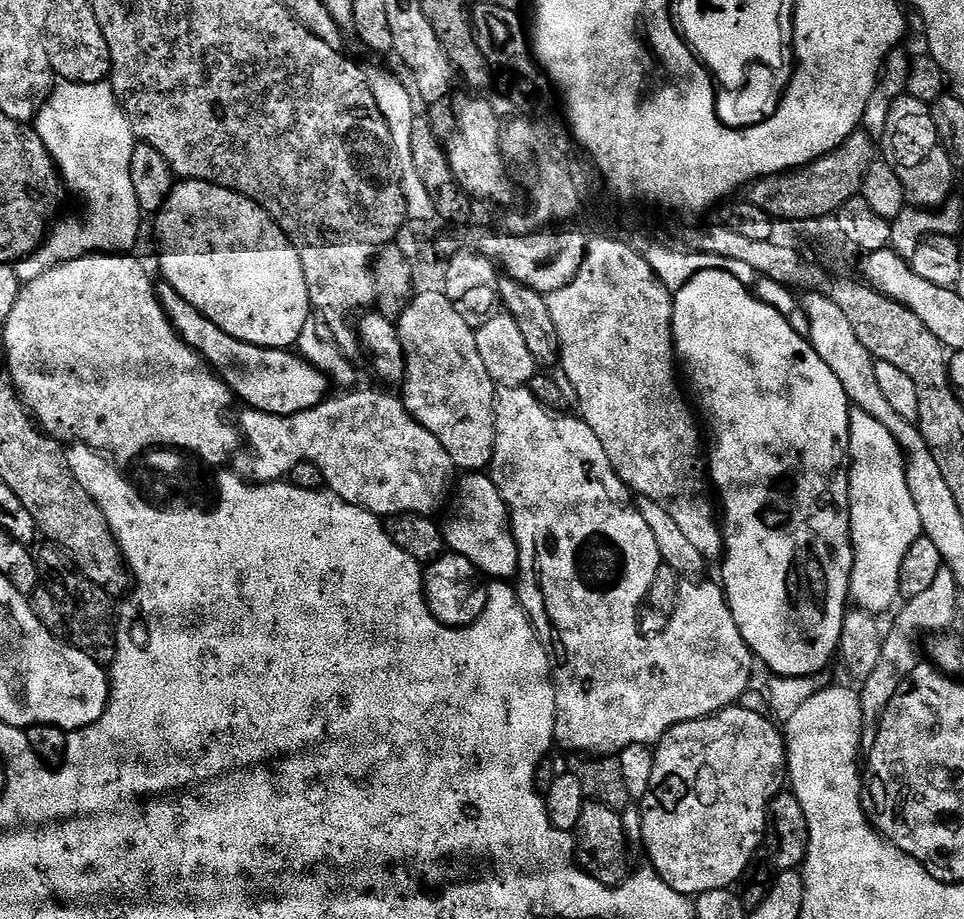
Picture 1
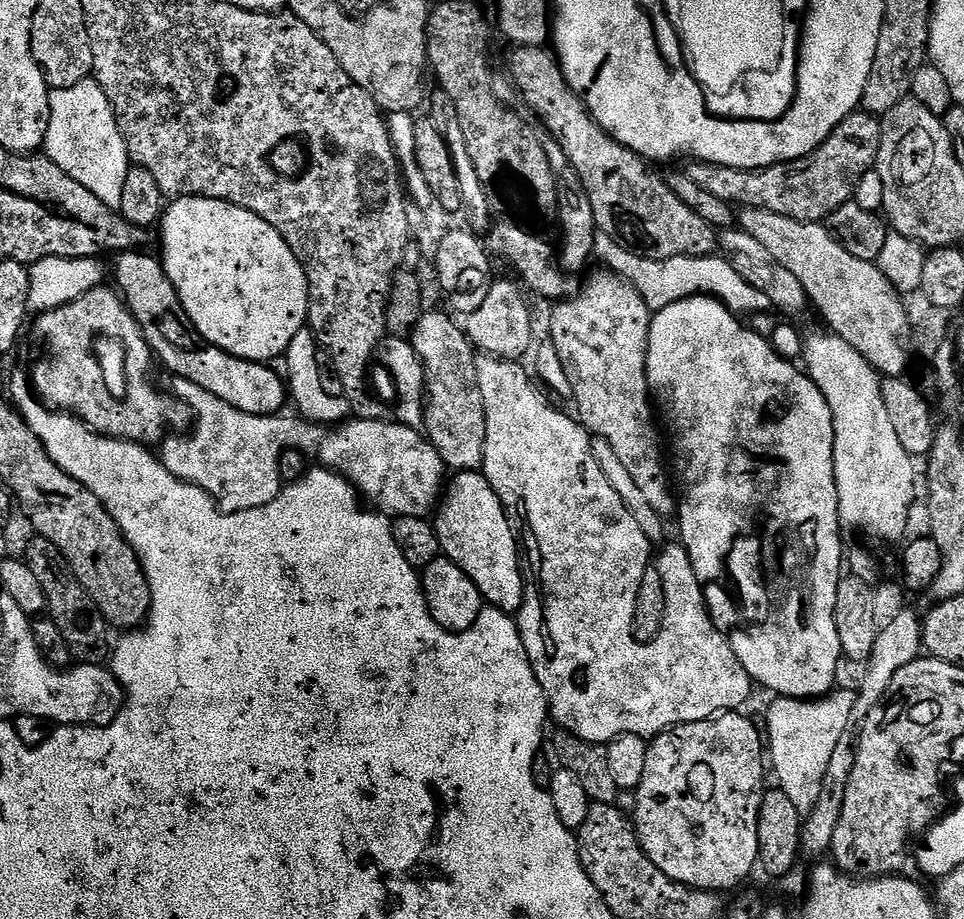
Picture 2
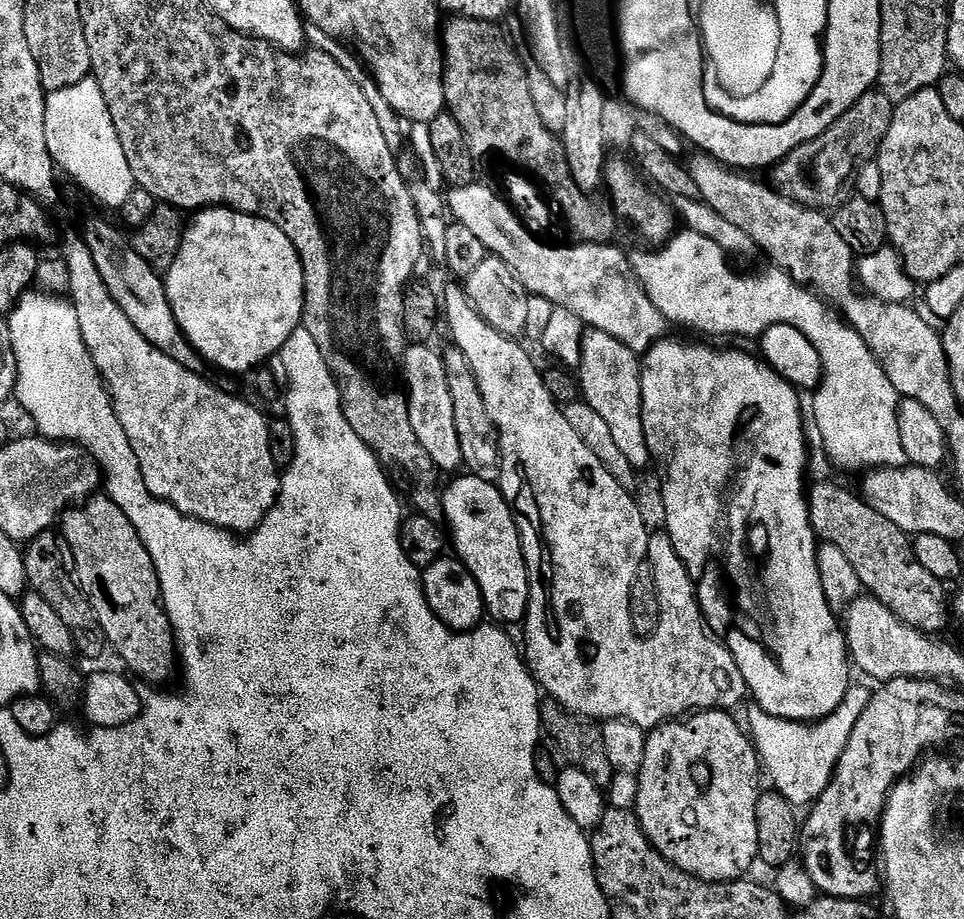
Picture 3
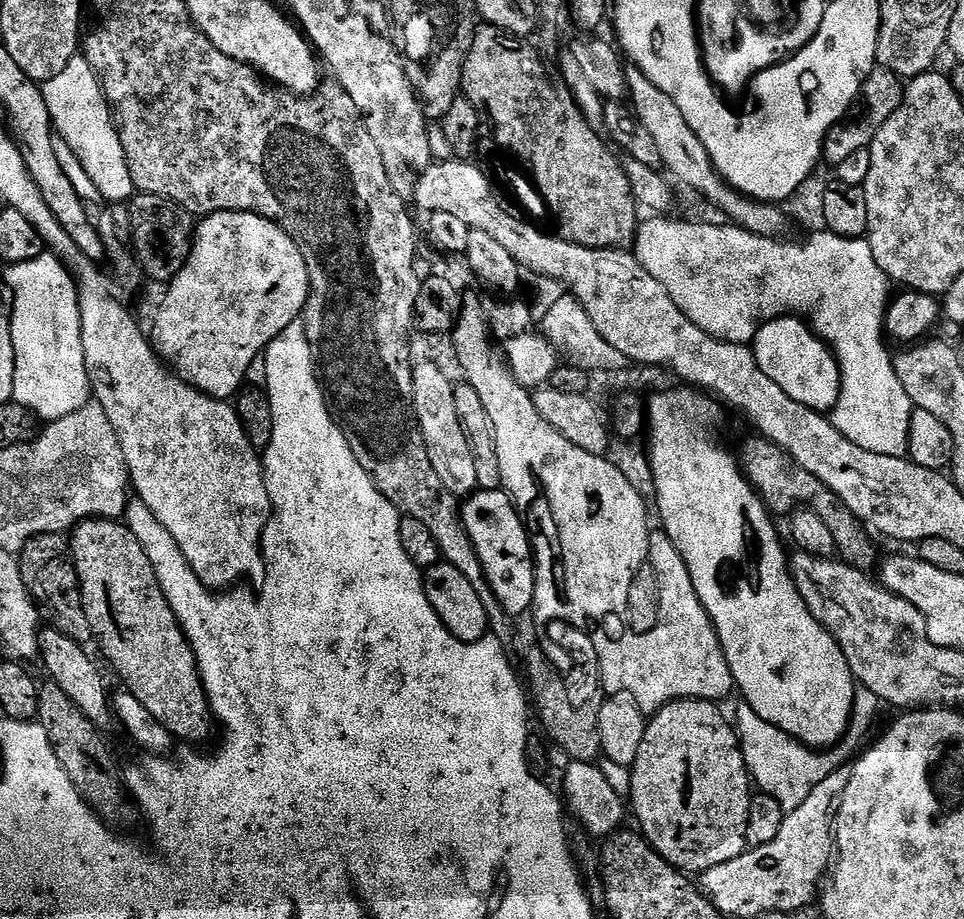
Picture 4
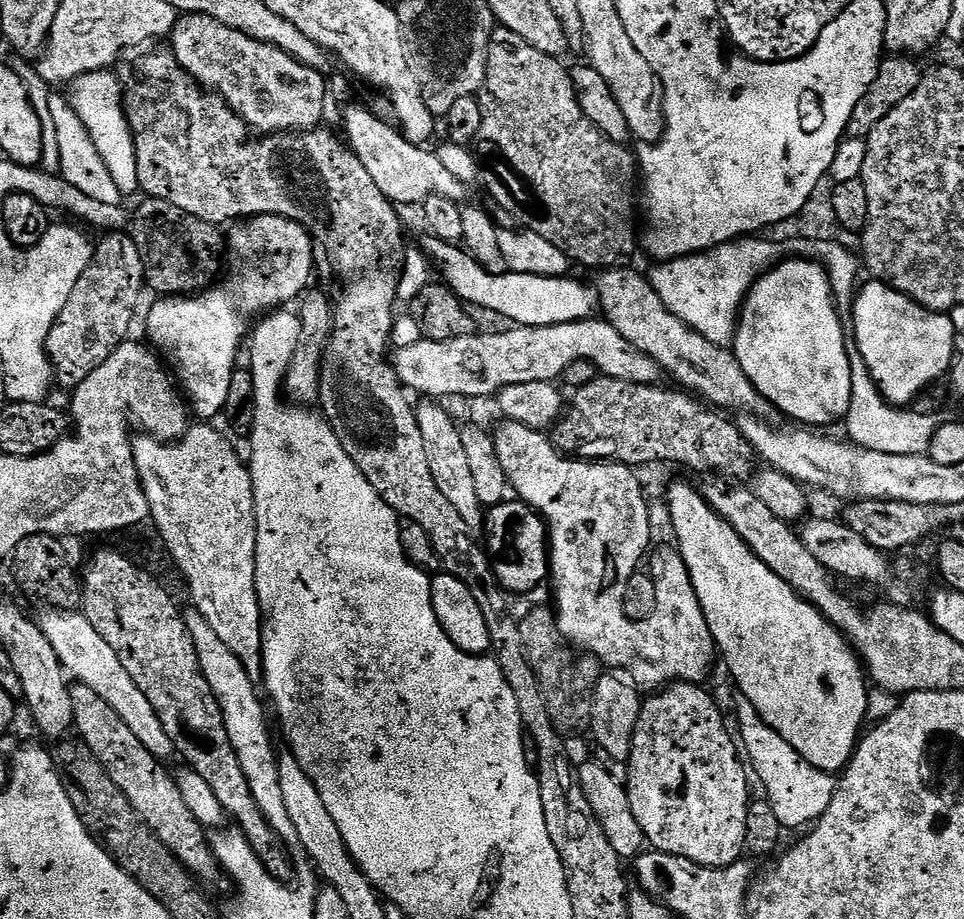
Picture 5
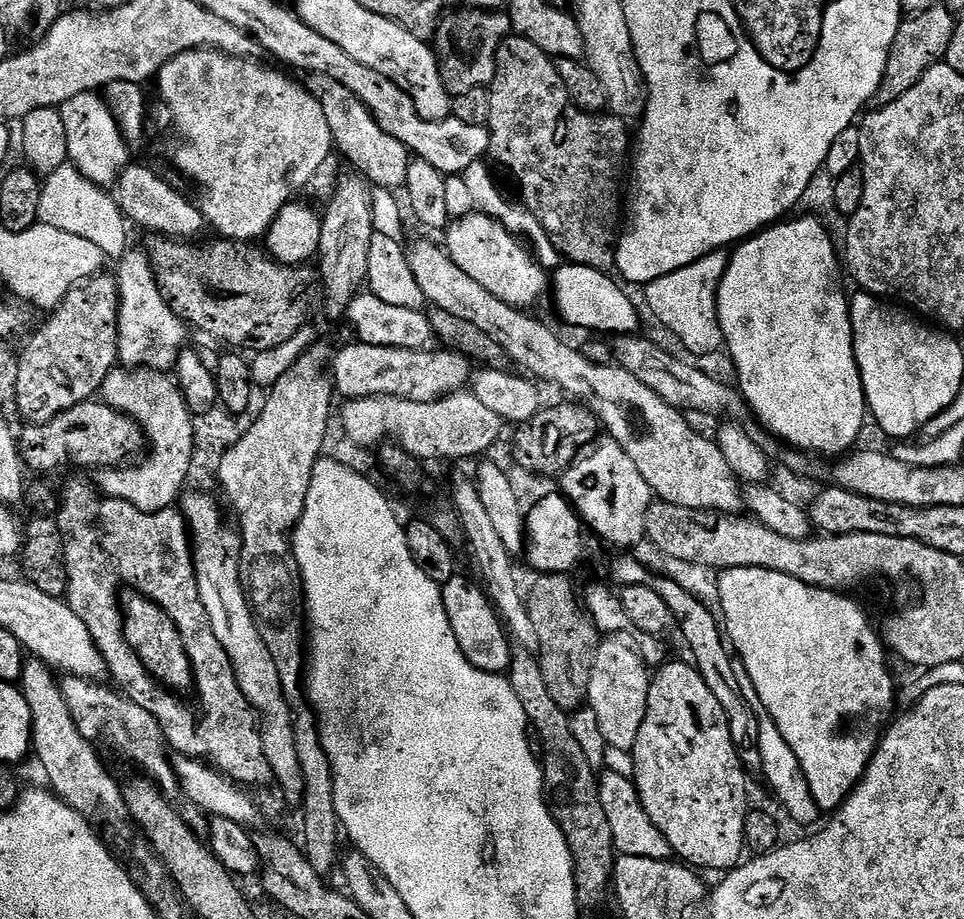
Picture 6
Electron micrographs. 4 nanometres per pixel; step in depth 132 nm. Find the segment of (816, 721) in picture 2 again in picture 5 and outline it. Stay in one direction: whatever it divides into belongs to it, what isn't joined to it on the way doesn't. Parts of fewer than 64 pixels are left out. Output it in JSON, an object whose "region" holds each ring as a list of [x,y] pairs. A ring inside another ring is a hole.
{"region":[[[747,715],[740,720],[739,739],[742,741],[742,752],[751,771],[754,776],[756,771],[756,776],[768,795],[765,796],[767,803],[771,804],[774,814],[778,814],[778,820],[786,830],[804,827],[807,829],[815,825],[820,815],[830,806],[832,796],[836,793],[837,777],[810,766],[810,762],[803,760],[794,750],[794,746],[790,746],[790,742],[780,737],[760,716]]]}

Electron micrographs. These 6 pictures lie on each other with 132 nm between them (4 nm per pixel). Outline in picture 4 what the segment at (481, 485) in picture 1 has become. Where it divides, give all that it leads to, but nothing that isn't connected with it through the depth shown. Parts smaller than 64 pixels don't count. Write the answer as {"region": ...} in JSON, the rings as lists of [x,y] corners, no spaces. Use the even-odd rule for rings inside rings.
{"region":[[[503,490],[471,493],[462,504],[462,523],[498,602],[513,618],[525,615],[531,609],[536,589],[536,561],[527,527],[511,496]]]}

